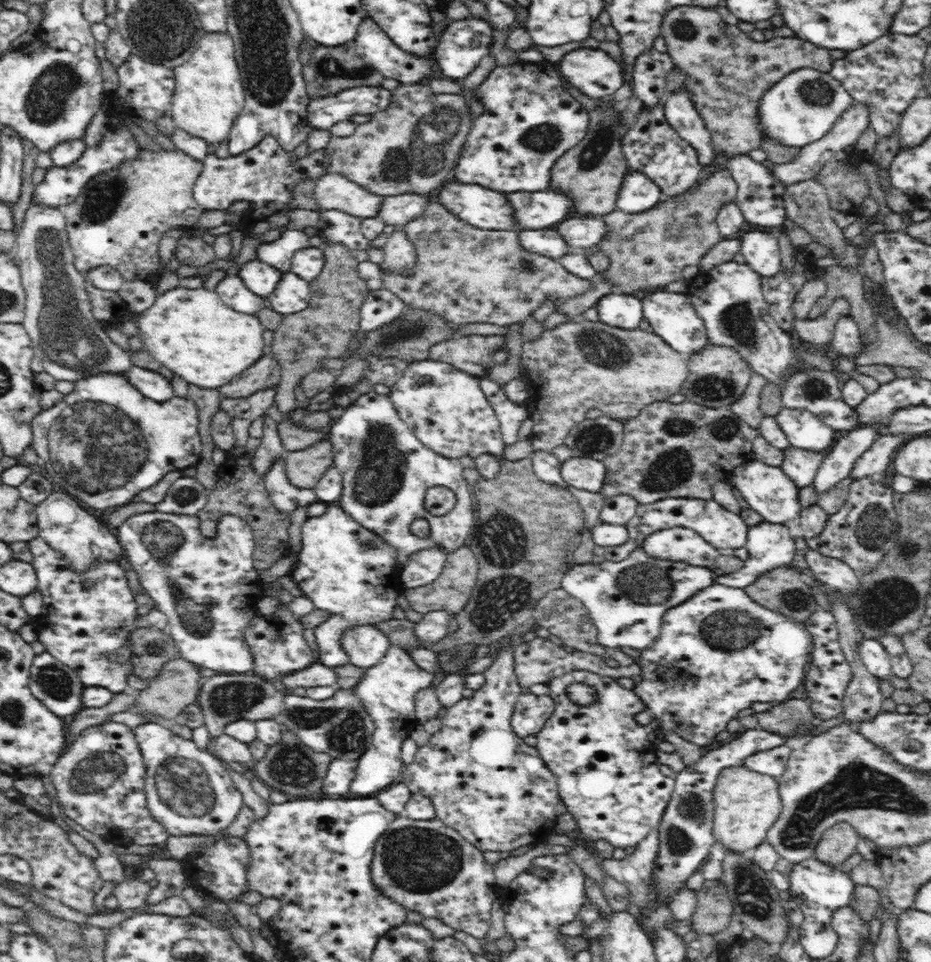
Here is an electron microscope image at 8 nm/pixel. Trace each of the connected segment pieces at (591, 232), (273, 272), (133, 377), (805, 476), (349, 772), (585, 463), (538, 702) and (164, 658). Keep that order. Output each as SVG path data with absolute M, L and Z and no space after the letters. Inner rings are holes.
M595 216L566 219L553 228L569 246L586 248L587 251L595 248L607 231L606 223Z
M254 260L240 268L238 275L244 284L261 297L267 297L278 287L282 272L268 263Z
M134 366L124 375L130 383L136 386L138 391L152 400L162 402L162 400L168 400L174 396L170 382L164 376L160 376L158 372L150 372L150 370L142 370L142 368Z
M788 446L784 450L784 460L781 461L780 467L786 476L795 481L798 488L804 488L814 482L822 461L823 457L820 451L808 451Z
M333 759L322 782L324 794L344 796L350 792L350 784L357 773L357 760Z
M570 457L561 462L562 478L570 487L578 491L603 492L606 474L607 469L603 461L584 457Z
M520 693L515 711L511 716L511 725L519 737L535 736L543 727L546 719L552 716L555 706L552 695Z
M152 626L136 628L131 632L131 641L135 675L144 681L153 679L169 661L181 659L172 637Z

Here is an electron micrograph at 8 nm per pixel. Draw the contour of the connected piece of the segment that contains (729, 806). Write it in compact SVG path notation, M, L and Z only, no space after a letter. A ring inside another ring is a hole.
M743 765L722 770L715 786L714 835L724 849L742 853L756 848L767 838L767 832L783 810L780 801L779 781L774 776L754 772Z

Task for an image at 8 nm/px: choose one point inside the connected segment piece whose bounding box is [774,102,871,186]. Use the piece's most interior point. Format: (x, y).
(807, 163)

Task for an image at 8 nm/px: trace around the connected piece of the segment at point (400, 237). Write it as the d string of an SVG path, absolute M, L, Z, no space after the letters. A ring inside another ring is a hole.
M401 227L388 236L383 246L383 260L378 264L384 272L410 274L416 264L416 249Z

